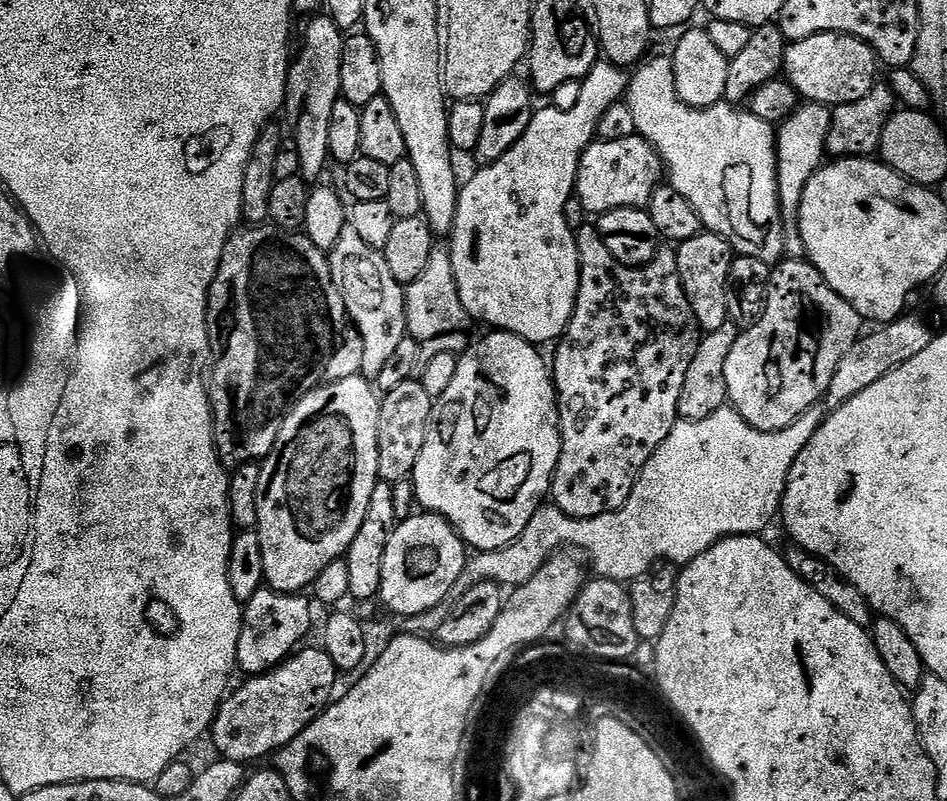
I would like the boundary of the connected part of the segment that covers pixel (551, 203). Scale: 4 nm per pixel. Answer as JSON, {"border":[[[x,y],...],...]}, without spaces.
{"border":[[[597,59],[584,76],[581,97],[570,110],[546,106],[533,115],[526,134],[492,164],[483,165],[468,181],[463,181],[456,203],[456,217],[450,233],[452,280],[458,286],[462,306],[473,321],[485,320],[493,329],[513,332],[537,346],[551,345],[563,337],[576,305],[580,285],[580,259],[576,232],[568,225],[564,207],[573,199],[580,155],[597,139],[598,122],[610,106],[625,99],[630,76],[619,64]]]}

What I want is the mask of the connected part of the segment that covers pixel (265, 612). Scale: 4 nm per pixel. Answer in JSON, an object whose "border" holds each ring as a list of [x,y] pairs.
{"border":[[[265,586],[243,605],[244,621],[238,638],[236,668],[244,671],[245,677],[261,676],[263,672],[277,668],[305,643],[304,635],[312,628],[313,604],[313,601],[308,601],[306,597],[304,594],[275,592]]]}

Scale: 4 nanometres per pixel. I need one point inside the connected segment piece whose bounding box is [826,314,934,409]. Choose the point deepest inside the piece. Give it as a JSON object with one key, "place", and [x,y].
{"place":[873,355]}

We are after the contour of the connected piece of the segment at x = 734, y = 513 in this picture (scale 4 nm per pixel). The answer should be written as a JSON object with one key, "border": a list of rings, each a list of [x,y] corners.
{"border":[[[732,406],[718,409],[710,418],[701,420],[680,420],[670,430],[666,442],[654,450],[650,462],[636,479],[634,490],[617,512],[602,514],[595,518],[575,520],[572,516],[562,514],[555,504],[545,503],[526,522],[526,530],[515,537],[513,544],[504,549],[496,548],[493,552],[480,552],[469,559],[468,565],[458,574],[458,582],[454,582],[452,596],[466,594],[478,582],[492,580],[501,586],[519,586],[530,582],[534,574],[551,556],[557,555],[569,544],[572,548],[581,548],[592,559],[592,568],[597,577],[605,580],[631,582],[637,580],[654,564],[667,562],[677,566],[689,564],[698,554],[710,550],[727,536],[755,536],[763,533],[763,528],[773,519],[777,519],[780,505],[784,503],[784,491],[790,470],[794,466],[794,458],[802,454],[802,450],[814,438],[826,415],[823,407],[817,406],[806,410],[790,426],[777,432],[763,432],[747,424],[736,413]]]}

